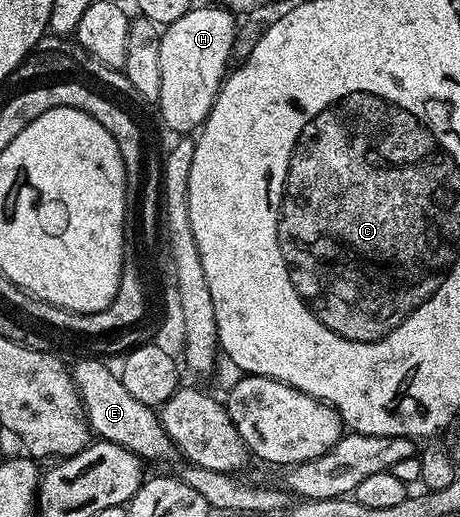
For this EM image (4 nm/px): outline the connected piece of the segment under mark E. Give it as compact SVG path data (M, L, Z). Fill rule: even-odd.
M94 357L81 358L71 366L73 382L81 397L90 431L98 439L129 449L142 460L155 458L161 462L164 458L174 457L173 441L167 436L158 411L154 407L142 404L140 400L135 400L135 396L131 396L131 392L127 392L127 388L123 388L120 377L114 371L112 374L100 362L100 357Z

